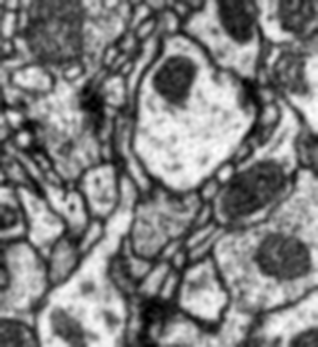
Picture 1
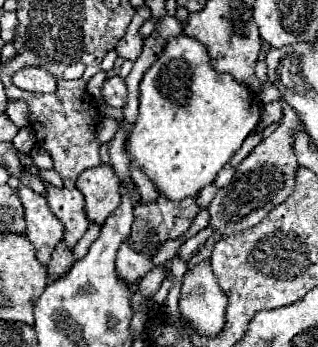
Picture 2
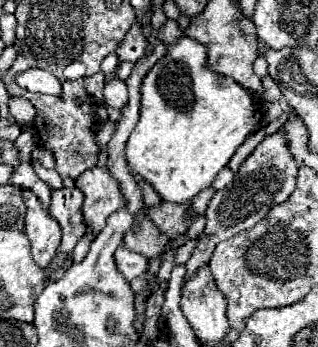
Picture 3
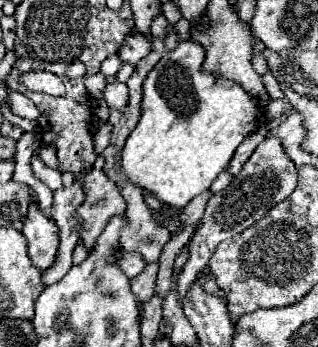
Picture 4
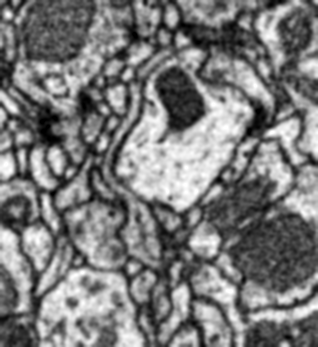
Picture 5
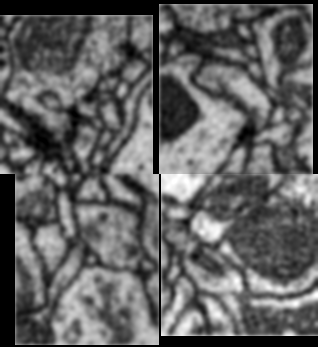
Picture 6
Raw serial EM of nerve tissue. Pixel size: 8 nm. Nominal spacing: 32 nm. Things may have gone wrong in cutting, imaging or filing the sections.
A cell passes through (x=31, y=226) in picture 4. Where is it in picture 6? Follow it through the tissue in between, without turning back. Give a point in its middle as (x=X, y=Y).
(x=48, y=240)

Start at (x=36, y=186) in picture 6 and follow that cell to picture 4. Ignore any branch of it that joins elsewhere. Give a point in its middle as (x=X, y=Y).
(x=11, y=202)

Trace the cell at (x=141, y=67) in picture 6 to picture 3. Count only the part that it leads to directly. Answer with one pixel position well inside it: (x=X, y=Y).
(x=135, y=46)

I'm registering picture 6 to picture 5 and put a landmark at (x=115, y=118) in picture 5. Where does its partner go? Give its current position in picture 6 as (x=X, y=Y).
(x=109, y=133)

